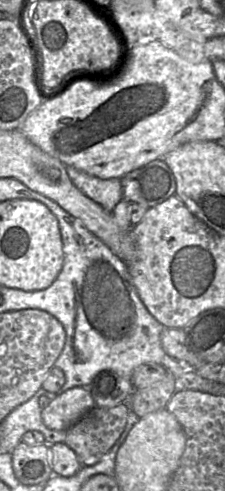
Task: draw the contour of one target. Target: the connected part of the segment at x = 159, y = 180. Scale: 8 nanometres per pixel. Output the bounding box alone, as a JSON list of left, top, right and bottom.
[120,159,176,208]

